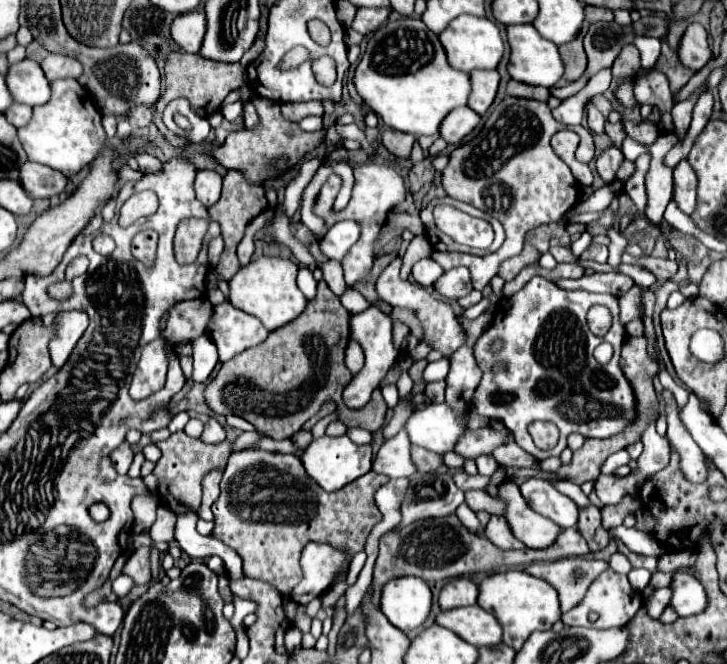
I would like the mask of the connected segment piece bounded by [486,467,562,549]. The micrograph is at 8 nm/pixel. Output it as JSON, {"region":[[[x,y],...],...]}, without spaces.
{"region":[[[498,467],[496,475],[492,475],[492,485],[486,487],[486,491],[494,497],[508,501],[506,521],[508,521],[512,533],[530,549],[546,549],[546,547],[554,545],[562,529],[548,517],[536,513],[526,503],[526,499],[522,497],[516,483],[512,483],[506,477],[498,479],[498,475],[502,475],[502,473],[504,473],[504,467]]]}

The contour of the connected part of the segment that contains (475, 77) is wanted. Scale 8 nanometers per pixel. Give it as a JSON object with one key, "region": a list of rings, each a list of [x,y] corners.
{"region":[[[476,71],[470,75],[472,75],[472,93],[468,99],[468,107],[472,107],[478,115],[484,115],[498,93],[500,75],[498,71]]]}

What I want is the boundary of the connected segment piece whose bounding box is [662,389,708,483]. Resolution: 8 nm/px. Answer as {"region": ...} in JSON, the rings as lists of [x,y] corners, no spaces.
{"region":[[[664,389],[662,395],[665,400],[665,411],[668,411],[666,437],[670,441],[672,451],[680,457],[680,471],[690,483],[704,483],[708,479],[708,465],[704,465],[704,453],[680,421],[673,393]]]}

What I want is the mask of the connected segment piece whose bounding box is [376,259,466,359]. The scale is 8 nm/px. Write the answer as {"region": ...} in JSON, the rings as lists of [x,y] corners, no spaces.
{"region":[[[394,259],[394,261],[384,269],[384,273],[382,273],[382,275],[378,277],[378,281],[376,281],[376,291],[378,291],[378,295],[380,295],[386,303],[390,303],[390,305],[412,309],[412,311],[416,313],[416,317],[418,317],[422,329],[424,329],[420,341],[424,341],[424,343],[432,345],[432,349],[440,351],[444,359],[452,359],[452,353],[466,343],[466,333],[464,333],[462,325],[458,323],[452,305],[446,303],[446,301],[442,301],[442,299],[438,299],[438,297],[434,297],[434,295],[428,293],[424,287],[420,287],[416,281],[412,281],[412,279],[404,281],[404,279],[400,277],[400,267],[402,267],[402,261]]]}

